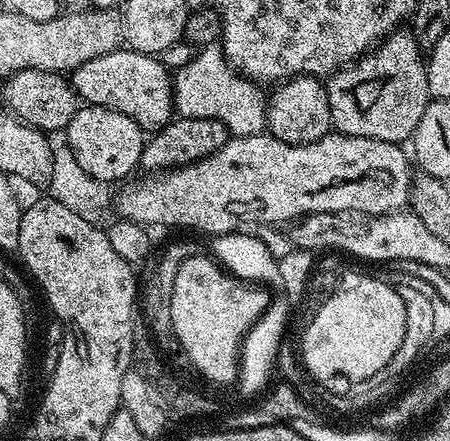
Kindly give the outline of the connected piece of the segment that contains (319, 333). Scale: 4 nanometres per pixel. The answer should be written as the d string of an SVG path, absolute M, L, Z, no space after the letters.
M357 274L349 278L340 289L340 296L324 307L316 317L316 324L308 332L308 341L303 344L303 362L308 374L316 380L329 374L338 374L345 381L358 376L371 378L371 374L384 371L384 367L394 358L406 333L406 306L400 303L400 296L393 285L376 284L372 276Z

